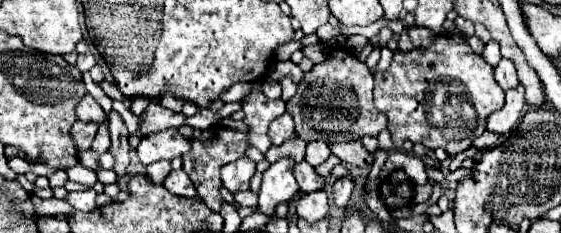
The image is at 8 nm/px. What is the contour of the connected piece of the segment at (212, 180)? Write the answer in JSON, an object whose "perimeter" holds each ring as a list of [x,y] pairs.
{"perimeter":[[[214,126],[210,130],[202,130],[202,134],[196,138],[192,136],[190,138],[190,152],[186,152],[182,156],[182,168],[184,172],[190,176],[196,192],[198,192],[198,198],[208,206],[212,208],[214,212],[220,212],[222,208],[222,196],[220,196],[220,168],[228,162],[234,162],[238,158],[244,156],[246,148],[250,146],[250,140],[246,136],[246,132],[238,132],[238,130],[232,130],[232,128],[222,128],[222,126]]]}

